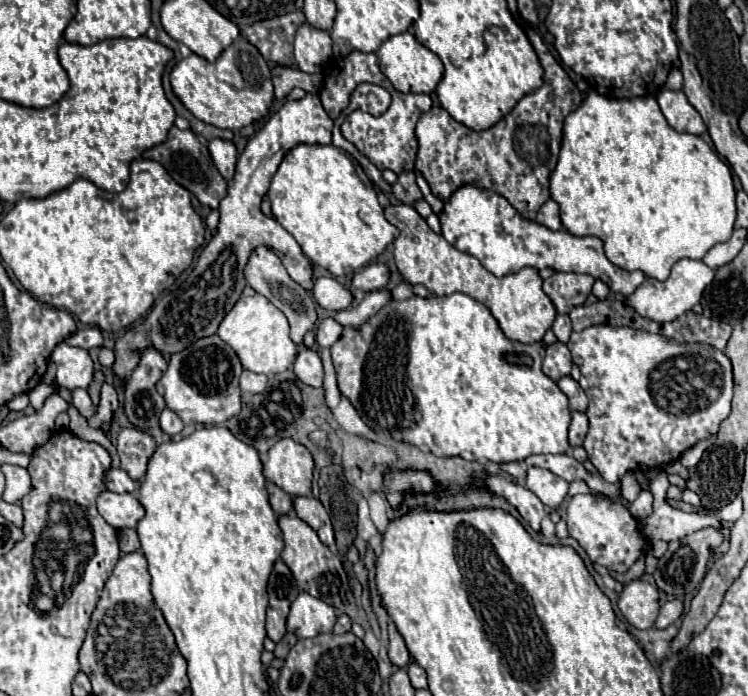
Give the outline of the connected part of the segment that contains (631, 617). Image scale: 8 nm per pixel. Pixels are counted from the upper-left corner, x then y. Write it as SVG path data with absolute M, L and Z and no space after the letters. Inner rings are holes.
M632 581L620 593L618 607L636 629L650 629L658 617L658 589L646 581Z

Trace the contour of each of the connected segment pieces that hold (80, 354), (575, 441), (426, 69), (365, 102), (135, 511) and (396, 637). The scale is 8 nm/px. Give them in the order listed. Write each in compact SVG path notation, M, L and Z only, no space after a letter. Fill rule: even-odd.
M66 343L56 345L52 353L52 361L56 363L56 387L74 391L74 389L88 389L92 383L92 359L86 349L70 347Z
M572 411L572 421L570 421L570 429L568 429L570 447L582 447L586 431L588 431L586 415L580 413L580 411Z
M398 33L382 43L382 47L376 51L376 57L380 61L382 73L388 77L388 81L394 85L394 89L402 93L434 93L436 85L440 83L444 75L444 65L436 53L420 45L412 33Z
M360 83L350 93L350 105L346 107L346 115L354 109L362 111L386 111L390 105L390 93L384 87L372 85L372 83ZM352 95L358 95L358 99L352 99Z
M104 491L98 497L98 513L114 529L126 529L126 527L136 527L146 511L132 493Z
M390 621L388 623L388 635L390 635L390 647L388 647L388 657L396 667L406 667L410 663L410 653L406 649L406 643L402 635L398 633L396 625Z

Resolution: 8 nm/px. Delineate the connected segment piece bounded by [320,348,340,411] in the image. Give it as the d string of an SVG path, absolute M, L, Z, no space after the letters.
M323 348L320 354L324 368L323 389L326 404L334 411L340 402L340 393L337 387L336 371L334 369L329 348Z

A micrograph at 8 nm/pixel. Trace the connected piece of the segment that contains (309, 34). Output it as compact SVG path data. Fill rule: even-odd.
M304 23L296 31L294 41L296 65L304 73L322 73L326 61L332 57L332 39L326 31L314 29Z

